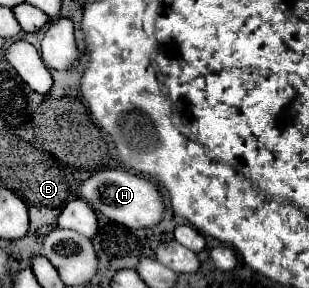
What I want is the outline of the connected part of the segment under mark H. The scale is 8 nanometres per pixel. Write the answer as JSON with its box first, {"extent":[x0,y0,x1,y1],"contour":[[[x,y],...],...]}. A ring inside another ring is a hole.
{"extent":[81,169,165,229],"contour":[[[121,169],[97,171],[87,181],[81,183],[81,195],[97,213],[103,213],[115,223],[121,223],[131,229],[155,227],[163,219],[163,213],[165,213],[165,201],[157,185],[145,175],[137,175],[137,173],[129,173]]]}

